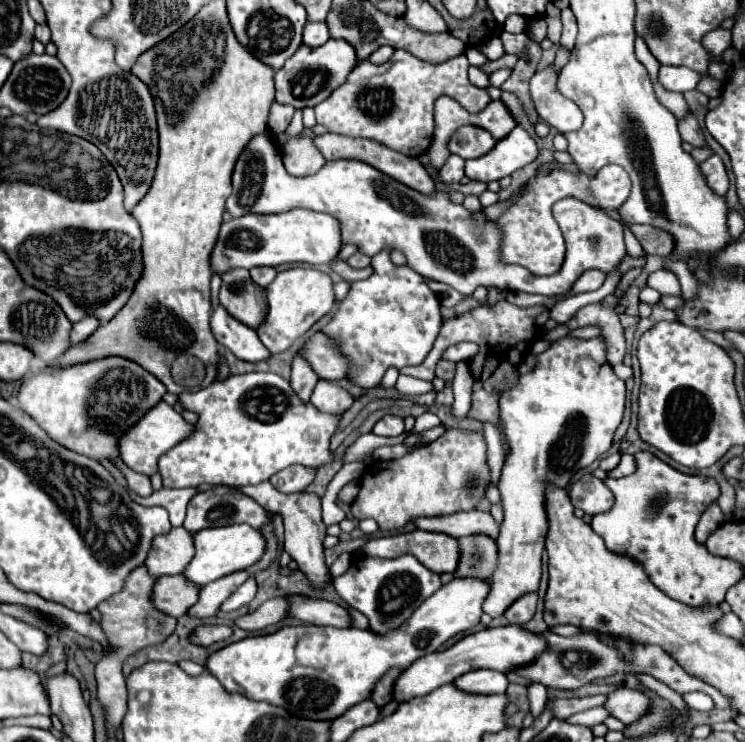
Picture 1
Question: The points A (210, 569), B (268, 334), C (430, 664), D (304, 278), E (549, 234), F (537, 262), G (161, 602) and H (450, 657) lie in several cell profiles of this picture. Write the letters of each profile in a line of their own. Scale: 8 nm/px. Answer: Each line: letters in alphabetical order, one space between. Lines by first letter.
A
B D
C H
E F
G

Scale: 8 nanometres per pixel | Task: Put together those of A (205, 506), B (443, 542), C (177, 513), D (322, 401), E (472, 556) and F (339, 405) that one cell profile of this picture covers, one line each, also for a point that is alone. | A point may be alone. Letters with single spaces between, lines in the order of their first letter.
A
B
C
D F
E

